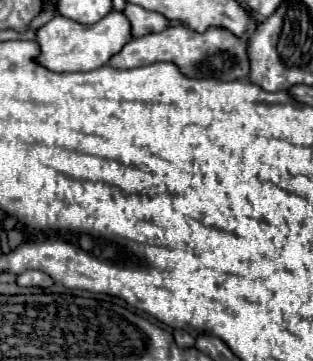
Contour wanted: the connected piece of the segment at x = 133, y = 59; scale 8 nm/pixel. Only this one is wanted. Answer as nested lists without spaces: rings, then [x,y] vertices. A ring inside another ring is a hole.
[[[184,24],[168,26],[162,32],[130,40],[118,54],[108,60],[112,68],[136,68],[152,62],[176,62],[176,66],[180,66],[180,70],[184,70],[188,78],[220,78],[230,82],[248,76],[246,40],[240,40],[232,32],[222,28],[212,28],[206,34],[198,34]]]

